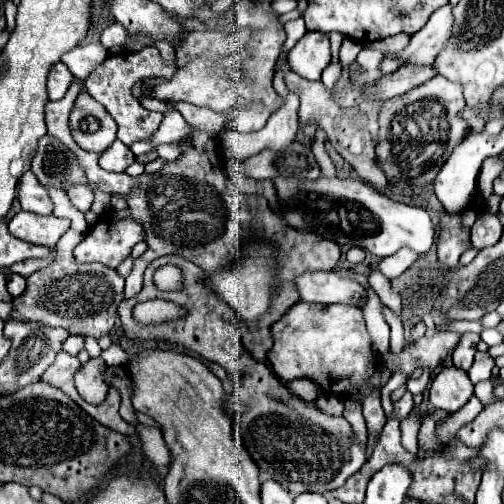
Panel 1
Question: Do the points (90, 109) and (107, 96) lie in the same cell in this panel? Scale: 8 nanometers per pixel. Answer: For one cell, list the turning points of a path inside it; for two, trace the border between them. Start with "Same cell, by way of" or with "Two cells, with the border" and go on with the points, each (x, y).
Two cells, with the border (84, 90), (88, 91), (88, 94), (94, 100), (102, 104), (110, 113), (110, 116), (114, 118), (117, 124), (117, 139)

